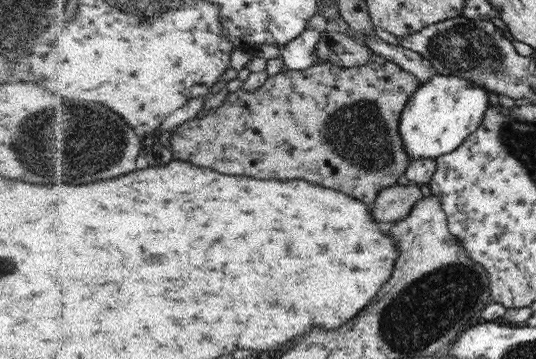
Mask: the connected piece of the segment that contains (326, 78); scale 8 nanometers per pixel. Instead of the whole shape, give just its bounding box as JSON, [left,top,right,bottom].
[168,53,422,205]

